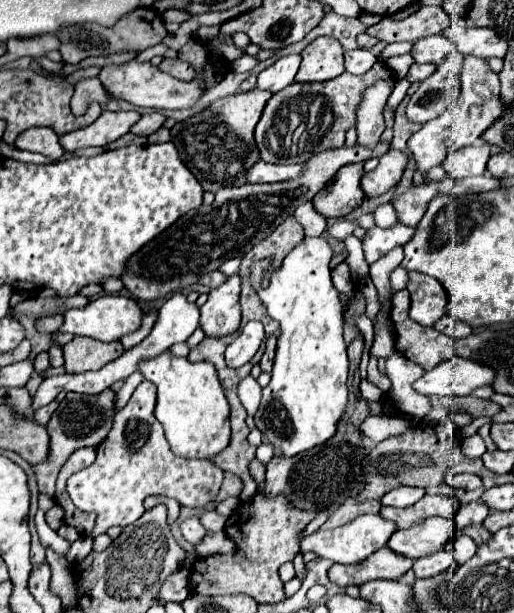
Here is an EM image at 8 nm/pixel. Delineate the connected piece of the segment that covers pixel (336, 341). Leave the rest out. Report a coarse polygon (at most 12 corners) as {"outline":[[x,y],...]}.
{"outline":[[305,237],[261,301],[281,323],[257,429],[285,457],[347,403],[333,251]]}

